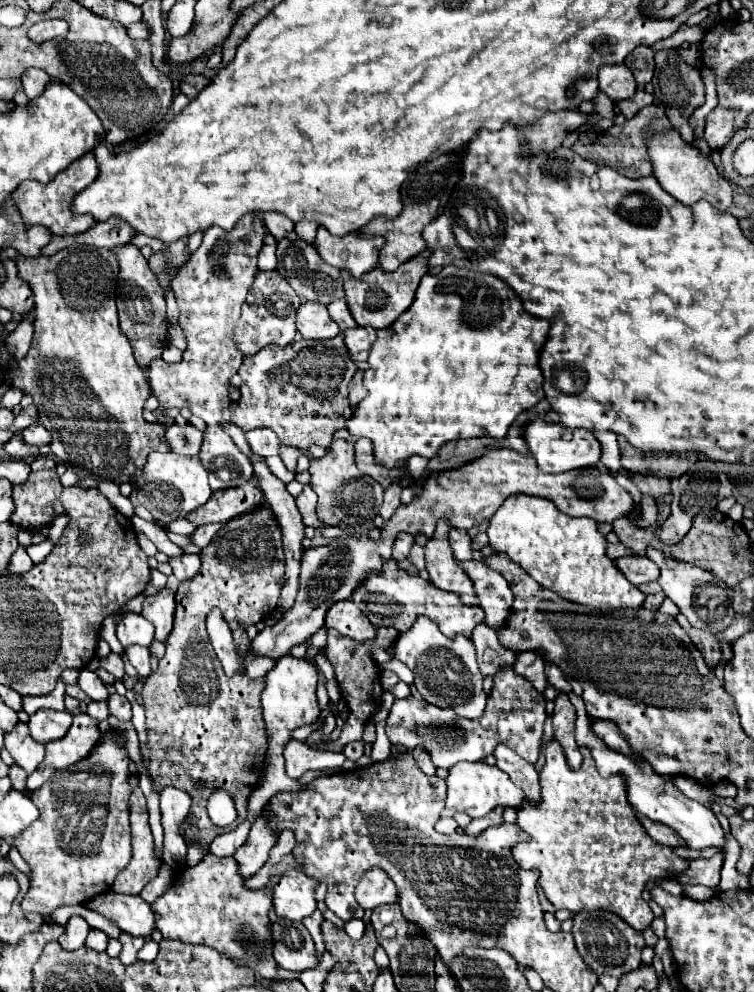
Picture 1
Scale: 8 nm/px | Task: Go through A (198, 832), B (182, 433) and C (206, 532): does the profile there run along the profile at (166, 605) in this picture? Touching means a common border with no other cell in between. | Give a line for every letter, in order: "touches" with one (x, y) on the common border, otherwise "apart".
A: touches (173, 617)
B: apart
C: apart

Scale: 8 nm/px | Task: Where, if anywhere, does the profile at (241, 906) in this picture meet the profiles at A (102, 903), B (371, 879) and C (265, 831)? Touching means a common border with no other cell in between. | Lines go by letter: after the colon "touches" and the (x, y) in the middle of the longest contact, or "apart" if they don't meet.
A: touches (155, 915)
B: apart
C: touches (238, 867)

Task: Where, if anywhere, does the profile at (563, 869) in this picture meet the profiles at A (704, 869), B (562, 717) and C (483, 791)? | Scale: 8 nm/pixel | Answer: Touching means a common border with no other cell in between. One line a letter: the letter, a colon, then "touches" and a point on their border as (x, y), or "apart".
A: touches (684, 870)
B: touches (566, 756)
C: touches (519, 803)

